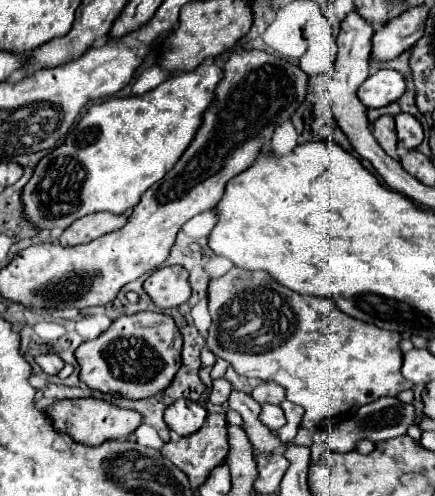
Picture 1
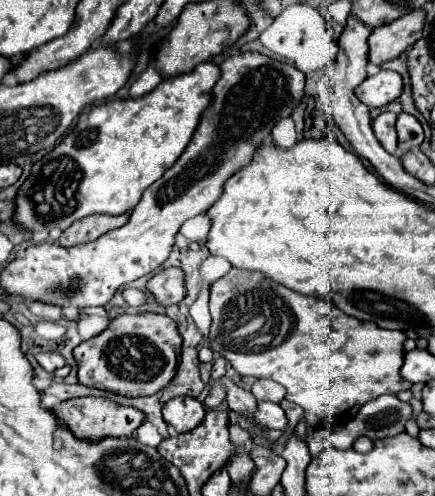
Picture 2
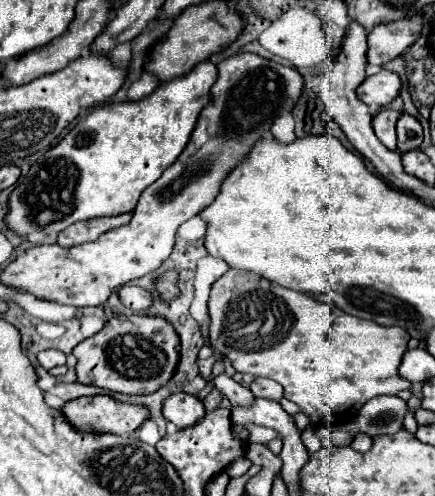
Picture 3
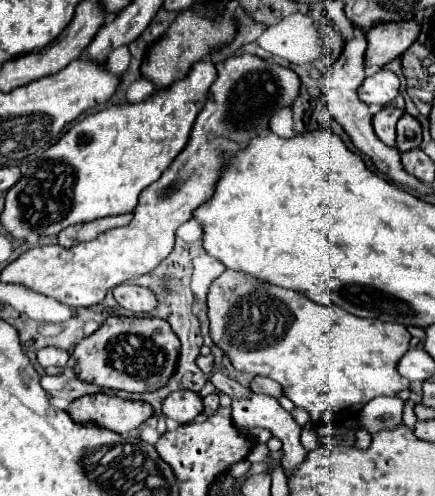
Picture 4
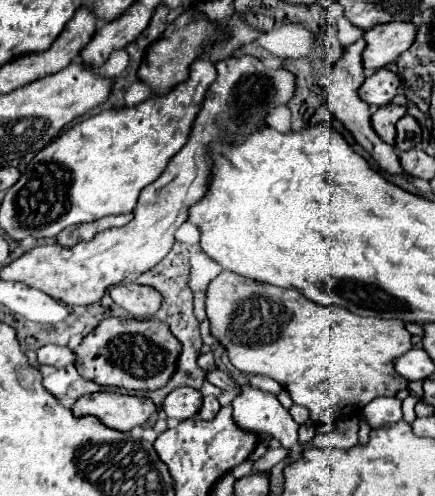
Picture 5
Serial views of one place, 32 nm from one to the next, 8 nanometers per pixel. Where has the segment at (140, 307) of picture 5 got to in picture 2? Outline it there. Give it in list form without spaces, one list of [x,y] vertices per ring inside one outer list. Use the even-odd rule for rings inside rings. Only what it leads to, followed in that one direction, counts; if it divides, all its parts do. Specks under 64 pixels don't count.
[[[124,288],[122,296],[124,296],[124,300],[126,300],[128,306],[138,308],[138,306],[146,304],[146,294],[142,290],[136,290],[136,288]]]

